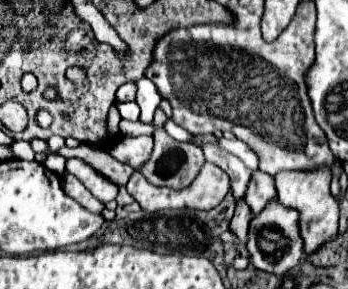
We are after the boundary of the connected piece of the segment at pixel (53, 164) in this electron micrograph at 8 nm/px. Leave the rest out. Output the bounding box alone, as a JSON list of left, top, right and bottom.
[43,154,65,174]

